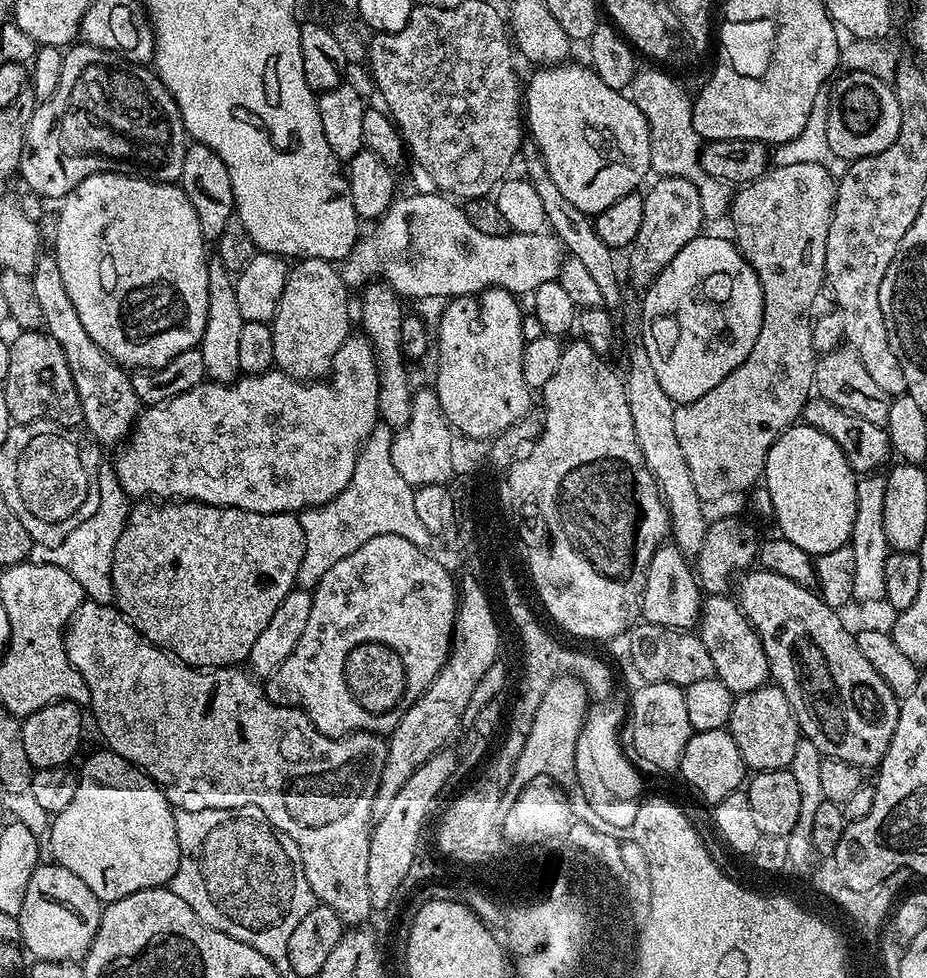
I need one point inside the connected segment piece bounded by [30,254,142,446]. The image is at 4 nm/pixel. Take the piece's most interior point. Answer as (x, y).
(110, 408)

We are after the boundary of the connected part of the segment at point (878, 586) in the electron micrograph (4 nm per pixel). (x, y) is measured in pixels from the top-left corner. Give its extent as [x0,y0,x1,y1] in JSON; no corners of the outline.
[850,474,890,604]

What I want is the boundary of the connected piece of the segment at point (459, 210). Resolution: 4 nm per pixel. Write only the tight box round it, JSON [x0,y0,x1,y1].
[339,191,566,302]

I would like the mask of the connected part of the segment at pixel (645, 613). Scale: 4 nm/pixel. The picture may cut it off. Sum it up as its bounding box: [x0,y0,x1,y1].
[640,543,702,630]

